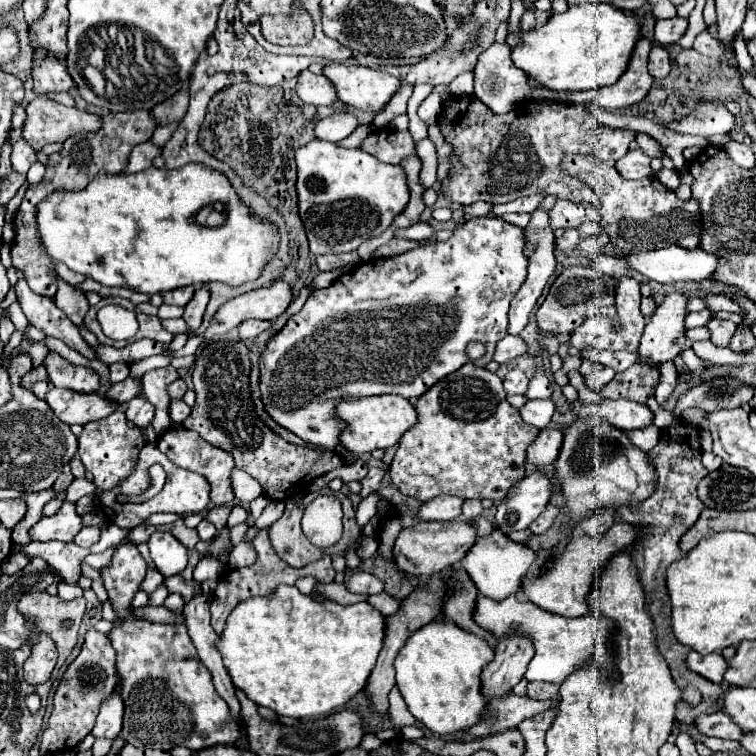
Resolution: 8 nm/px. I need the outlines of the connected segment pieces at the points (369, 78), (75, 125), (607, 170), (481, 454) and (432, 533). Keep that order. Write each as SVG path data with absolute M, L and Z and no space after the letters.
M328 63L324 75L336 87L342 103L366 113L380 113L402 85L390 73L348 63Z
M36 97L26 107L26 113L24 139L38 151L48 143L64 143L70 135L96 133L102 127L100 115L64 107L48 97Z
M570 155L564 159L562 167L568 175L578 175L586 181L600 199L601 225L616 247L624 251L650 251L670 245L698 249L698 239L702 237L702 213L698 211L698 201L678 199L676 193L658 183L656 177L638 181L622 179L612 163L598 161L592 155Z
M466 363L456 373L440 379L430 391L426 391L426 395L416 401L414 407L418 411L418 423L402 435L390 465L390 477L404 495L416 497L422 503L432 501L438 495L454 495L464 501L488 497L498 503L506 497L510 487L518 483L522 475L526 475L526 449L540 431L526 425L520 417L520 411L506 401L502 379L496 373Z
M420 521L400 531L394 545L394 561L404 573L420 579L430 579L432 575L450 569L452 565L462 561L462 555L466 555L476 539L478 535L474 531L474 523L470 521Z

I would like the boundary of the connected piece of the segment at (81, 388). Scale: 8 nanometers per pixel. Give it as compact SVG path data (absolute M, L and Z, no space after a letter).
M48 351L44 359L44 367L48 371L50 381L56 387L72 389L78 393L94 393L100 387L100 377L90 367L78 367L60 357L56 351Z

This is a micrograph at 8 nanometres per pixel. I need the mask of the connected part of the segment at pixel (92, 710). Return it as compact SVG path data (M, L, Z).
M90 629L86 633L86 641L80 649L80 655L68 665L54 693L54 707L40 739L40 755L64 755L74 751L80 741L92 731L96 715L100 711L100 703L104 703L114 693L118 681L120 679L116 673L116 651L110 639Z

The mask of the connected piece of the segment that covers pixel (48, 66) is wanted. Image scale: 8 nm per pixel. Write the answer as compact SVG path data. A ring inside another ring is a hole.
M36 53L32 77L34 77L34 93L36 95L48 95L48 93L70 93L74 87L74 81L70 79L66 65L62 65L56 59L42 59L42 53Z

